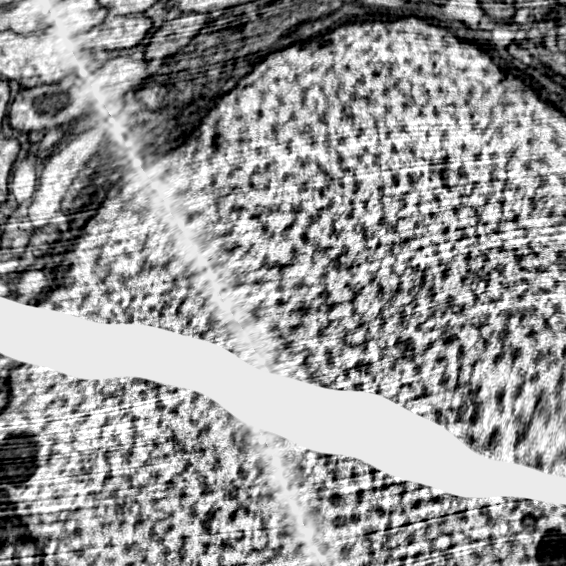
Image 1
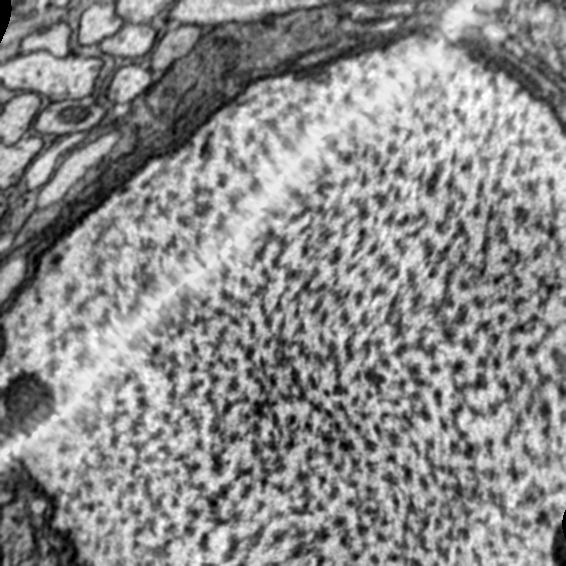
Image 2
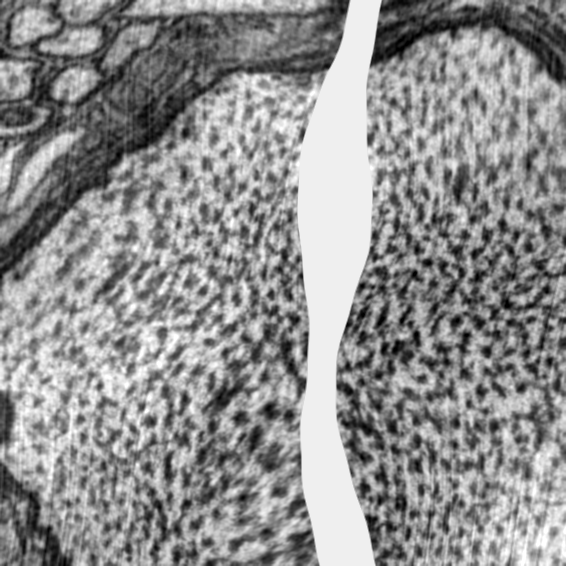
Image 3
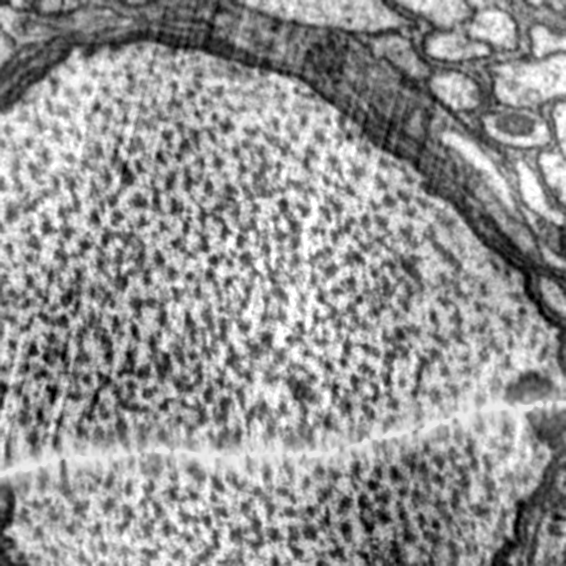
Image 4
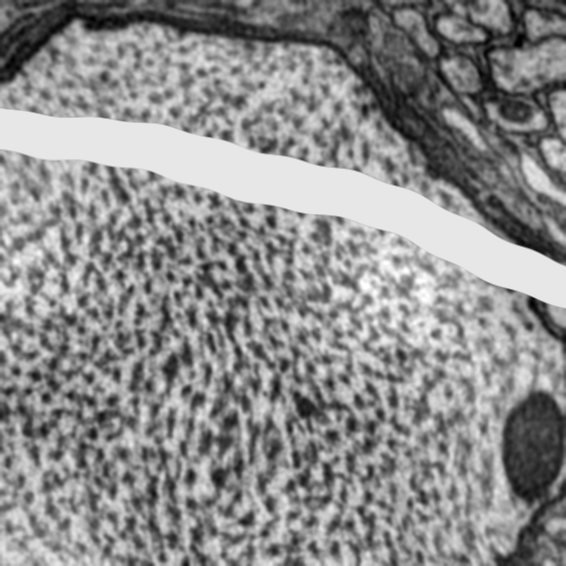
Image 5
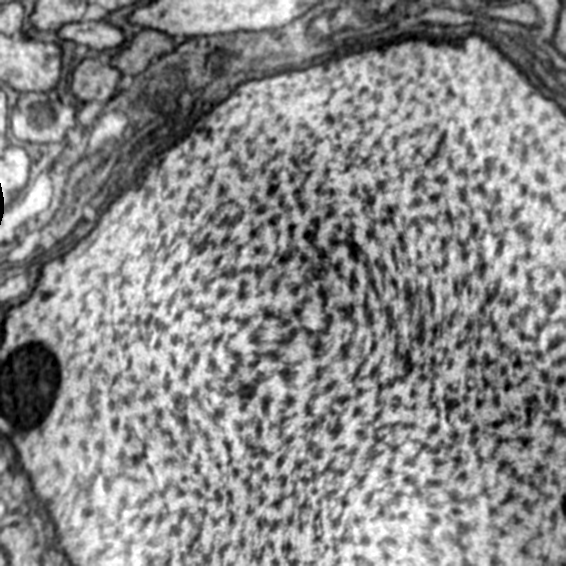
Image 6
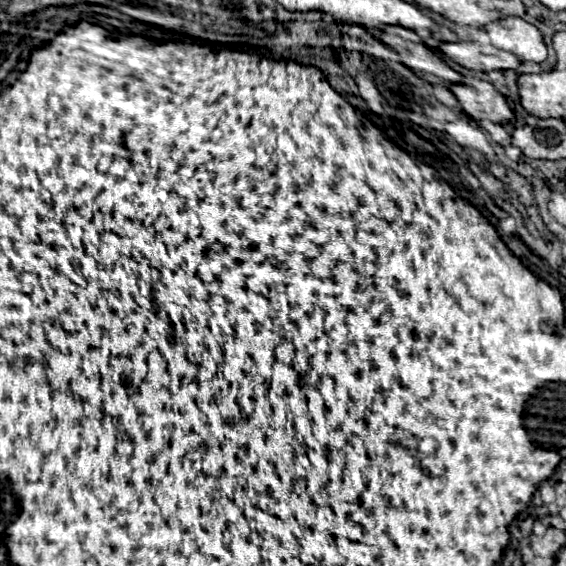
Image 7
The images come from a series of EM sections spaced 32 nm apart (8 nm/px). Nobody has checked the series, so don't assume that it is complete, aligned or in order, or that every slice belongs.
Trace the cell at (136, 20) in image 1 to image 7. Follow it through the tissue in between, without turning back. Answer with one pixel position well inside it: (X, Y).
(474, 56)

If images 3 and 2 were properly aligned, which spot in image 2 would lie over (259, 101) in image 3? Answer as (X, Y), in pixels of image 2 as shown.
(284, 107)

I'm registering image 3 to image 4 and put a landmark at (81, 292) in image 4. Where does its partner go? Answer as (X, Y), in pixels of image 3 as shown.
(494, 297)

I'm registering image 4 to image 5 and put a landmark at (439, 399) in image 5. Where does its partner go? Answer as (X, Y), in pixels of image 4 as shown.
(435, 373)

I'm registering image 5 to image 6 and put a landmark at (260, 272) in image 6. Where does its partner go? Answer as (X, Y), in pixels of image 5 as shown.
(287, 290)

